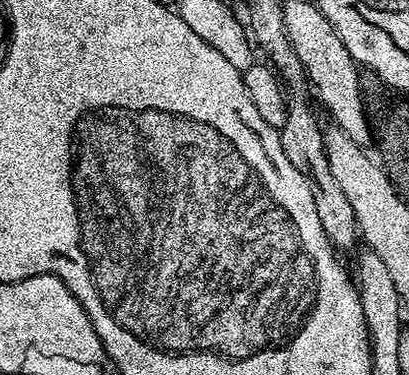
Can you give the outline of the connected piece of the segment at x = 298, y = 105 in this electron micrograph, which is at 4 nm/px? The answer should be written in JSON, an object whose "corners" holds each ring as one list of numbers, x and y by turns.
{"corners":[[291,94,287,98,286,120,280,129,282,144,284,153,288,153,288,161,292,161,292,165,300,169,302,176,310,180,320,225,324,225,324,233,330,244,342,252,348,250,354,242,359,242,358,222,356,213,352,213,352,204,348,202,348,197,344,197,344,193,340,193,340,185,336,185,336,177,332,177,332,169,328,169,324,127,323,124,318,124,318,119,314,116,315,104,311,103,302,95]]}

